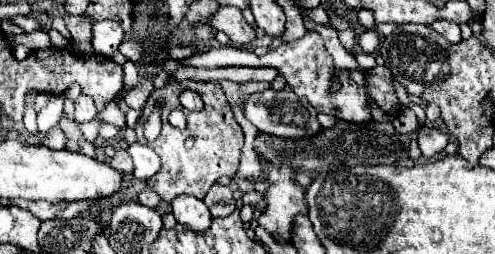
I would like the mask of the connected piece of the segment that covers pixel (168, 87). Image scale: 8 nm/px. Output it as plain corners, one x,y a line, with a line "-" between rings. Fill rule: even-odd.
169,81
159,89
153,89
153,93
149,95
149,103
145,103
143,111
141,111
141,119
135,125
135,133
137,133
137,141
141,145
151,147
159,157
161,157
161,171
157,175
153,175
153,179
147,179
147,189
155,191
157,195
161,195
163,201
173,201
177,195
193,195
197,199
203,199
209,191
209,187
219,179
219,177
233,177
239,169
239,159
241,159
241,147
243,147
243,131
239,127
239,123
233,117
233,111
225,99
225,93
221,89
219,83
203,83
203,81
-
183,89
195,89
201,93
205,109
201,113
189,113
183,111
187,117
187,127
185,129
177,129
169,123
169,113
173,109
181,109
179,105
179,93
-
163,97
167,103
163,105
163,113
161,113
161,121
163,121
163,129
161,135
155,141
147,141
143,137
143,125
151,113
153,103
-
193,137
195,145
193,149
185,149
185,139

